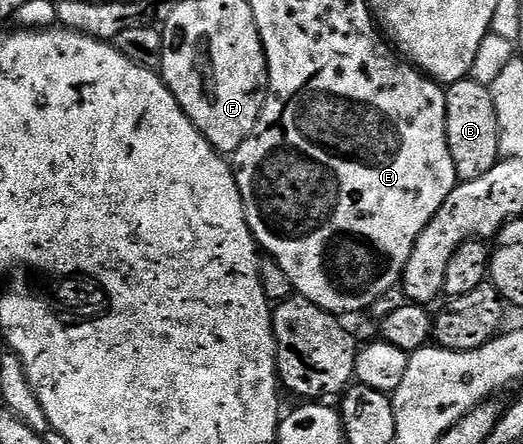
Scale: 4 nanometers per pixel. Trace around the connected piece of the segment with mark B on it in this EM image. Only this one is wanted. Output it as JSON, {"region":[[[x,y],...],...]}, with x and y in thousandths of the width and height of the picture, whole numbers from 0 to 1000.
{"region":[[[881,176],[876,185],[859,187],[853,205],[853,295],[857,297],[857,342],[864,342],[864,369],[872,369],[872,387],[881,408],[910,405],[910,396],[925,396],[956,360],[956,288],[948,270],[948,234],[941,234],[937,196],[910,189],[899,176]]]}

